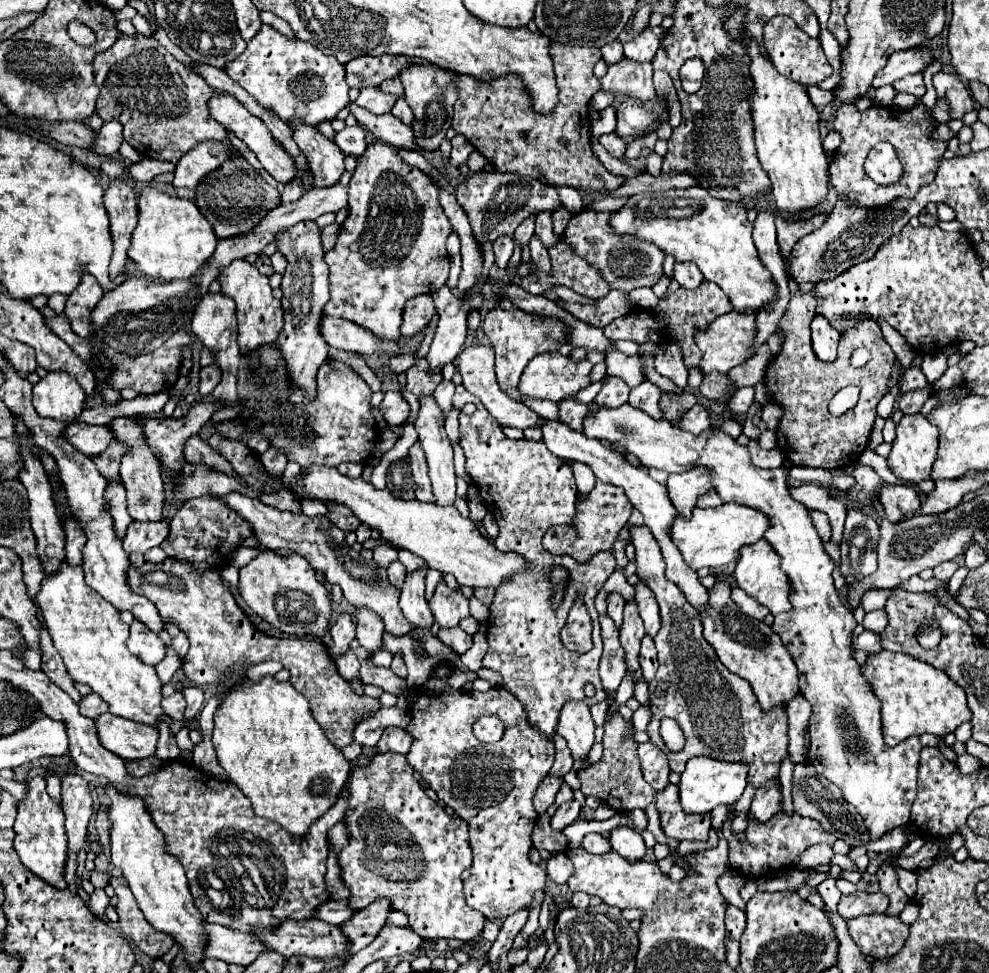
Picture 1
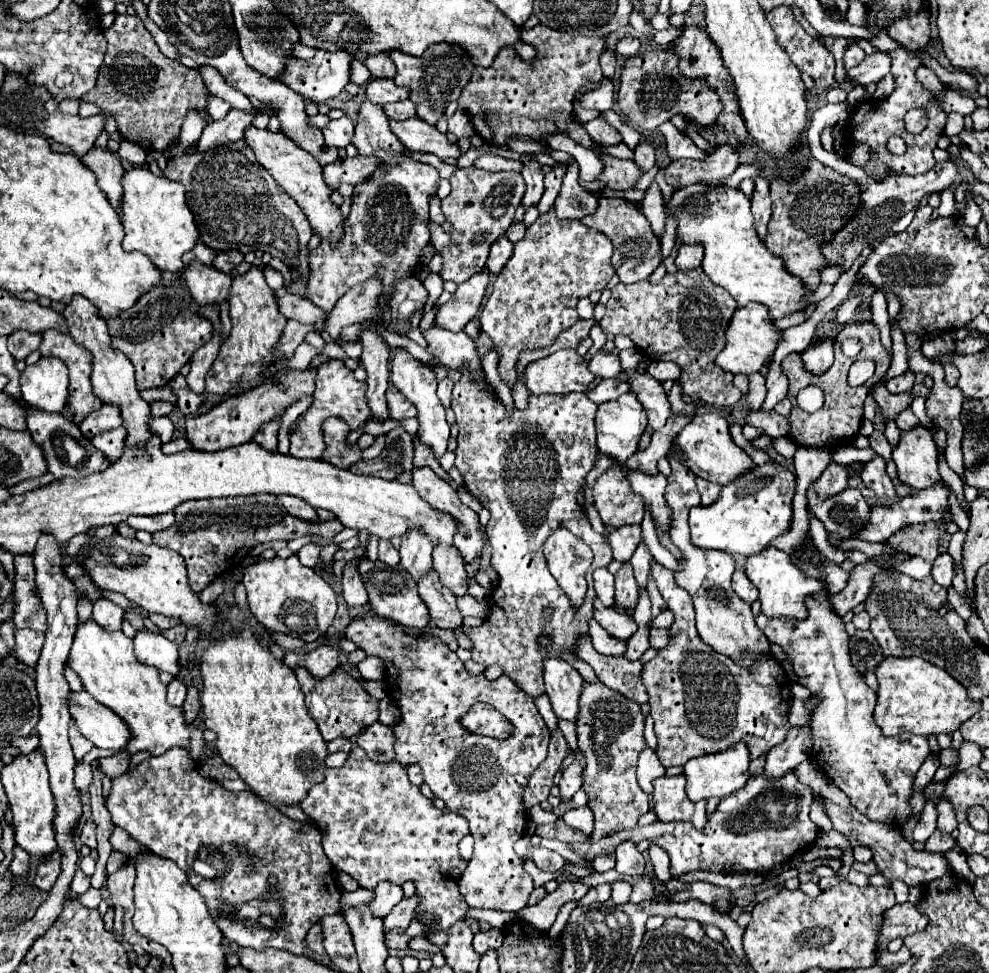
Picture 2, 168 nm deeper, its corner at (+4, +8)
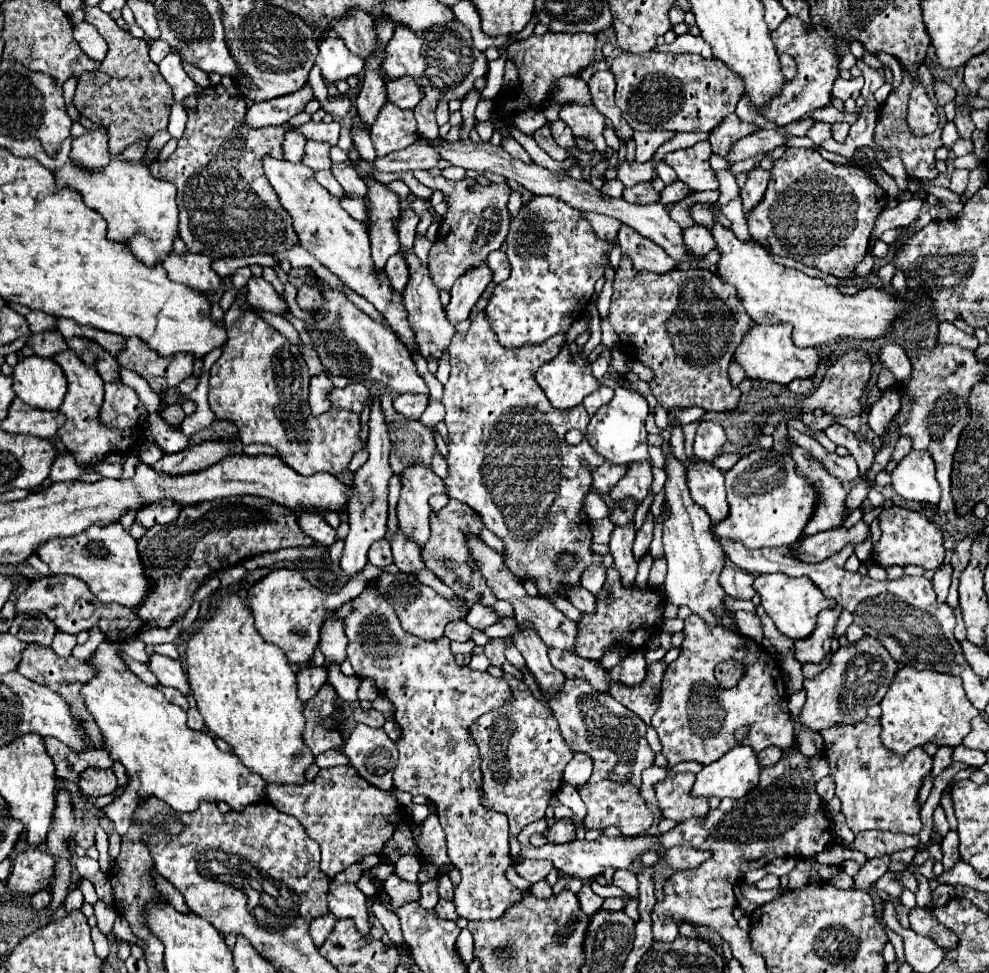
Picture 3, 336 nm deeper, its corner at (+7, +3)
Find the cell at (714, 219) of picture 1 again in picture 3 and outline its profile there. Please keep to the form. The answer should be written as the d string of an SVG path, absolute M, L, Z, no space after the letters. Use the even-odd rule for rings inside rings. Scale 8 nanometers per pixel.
M716 223L712 229L716 247L722 257L716 265L716 275L738 289L744 309L760 325L792 323L792 339L800 347L820 347L836 339L850 337L858 341L874 341L892 331L892 321L908 311L908 303L886 289L864 289L856 295L844 295L834 285L804 275L802 271L776 265L768 251L756 243L742 243L732 229Z

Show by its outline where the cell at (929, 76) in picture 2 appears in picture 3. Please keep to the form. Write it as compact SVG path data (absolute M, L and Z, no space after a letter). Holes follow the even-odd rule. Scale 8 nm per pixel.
M936 81L934 91L936 91L936 101L938 101L938 105L942 105L942 107L944 107L946 103L954 101L954 97L956 97L956 91L954 91L948 83L944 83L944 81Z

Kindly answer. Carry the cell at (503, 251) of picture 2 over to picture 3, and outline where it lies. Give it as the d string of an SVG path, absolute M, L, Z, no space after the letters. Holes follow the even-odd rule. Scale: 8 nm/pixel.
M492 251L488 255L488 265L494 271L494 283L502 283L504 279L510 277L510 263L504 251Z

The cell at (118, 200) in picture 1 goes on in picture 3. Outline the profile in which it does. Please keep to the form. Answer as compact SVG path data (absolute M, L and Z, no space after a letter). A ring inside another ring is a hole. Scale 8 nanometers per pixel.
M92 129L72 141L70 157L74 157L74 163L80 167L94 171L102 165L108 165L110 153L108 153L108 133L102 129Z

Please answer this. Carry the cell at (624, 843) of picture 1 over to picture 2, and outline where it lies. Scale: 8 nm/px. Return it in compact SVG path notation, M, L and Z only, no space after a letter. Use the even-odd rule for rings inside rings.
M625 840L615 848L615 858L615 870L619 874L643 874L645 870L645 858L639 852L637 844L633 844L631 840Z

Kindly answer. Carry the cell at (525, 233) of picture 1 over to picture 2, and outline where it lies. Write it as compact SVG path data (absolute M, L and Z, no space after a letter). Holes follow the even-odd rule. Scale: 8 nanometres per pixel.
M523 158L523 164L525 164L523 178L525 178L525 184L527 184L527 192L521 200L521 204L523 204L525 210L529 210L531 206L537 206L537 202L543 196L543 174L541 174L541 164L539 162Z

